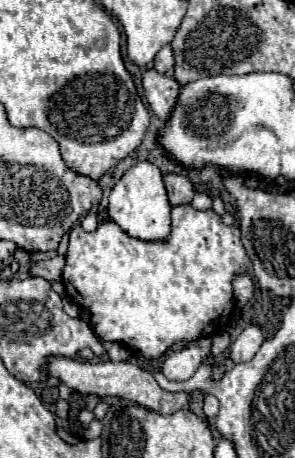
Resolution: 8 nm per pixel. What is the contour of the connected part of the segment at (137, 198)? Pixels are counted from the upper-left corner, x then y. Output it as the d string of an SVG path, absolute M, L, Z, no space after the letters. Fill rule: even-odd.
M148 160L134 164L112 188L108 214L126 234L134 238L166 240L170 234L170 204L168 204L160 168Z

